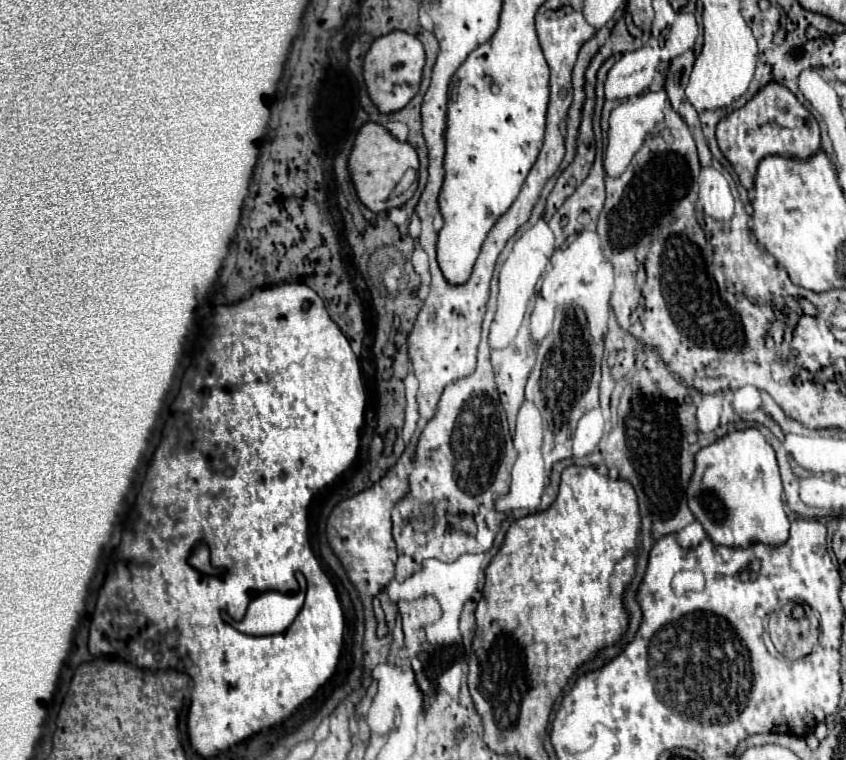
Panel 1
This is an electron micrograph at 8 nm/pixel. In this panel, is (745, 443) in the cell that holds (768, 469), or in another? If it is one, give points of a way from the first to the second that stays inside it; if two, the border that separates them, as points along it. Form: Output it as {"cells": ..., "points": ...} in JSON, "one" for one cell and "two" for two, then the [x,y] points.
{"cells":"one","points":[[752,450]]}

